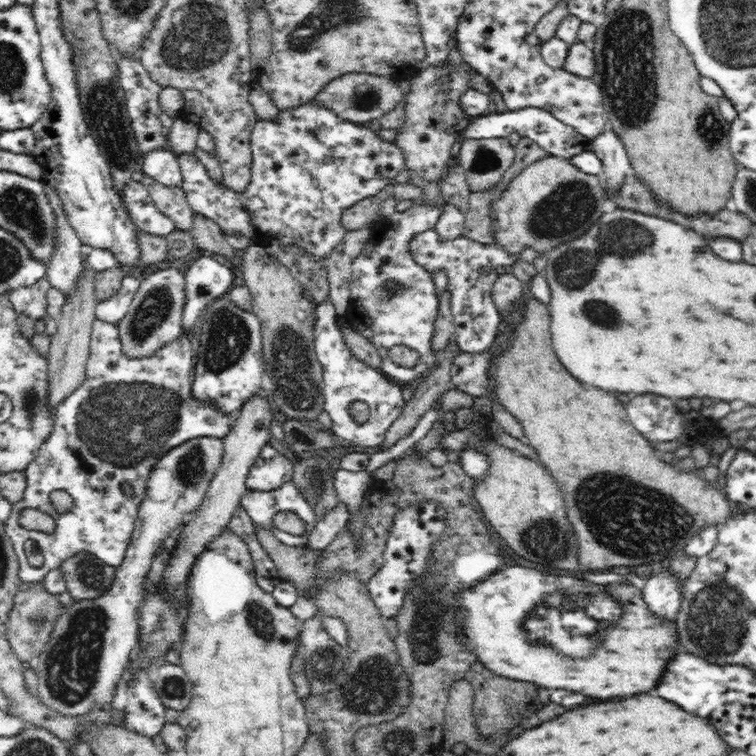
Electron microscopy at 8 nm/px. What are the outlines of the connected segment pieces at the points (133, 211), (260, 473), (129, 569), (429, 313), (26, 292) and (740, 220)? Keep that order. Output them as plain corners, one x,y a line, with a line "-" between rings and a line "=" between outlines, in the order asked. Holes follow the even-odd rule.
130,180
123,186
122,191
121,199
139,231
166,238
177,229
176,223
156,208
146,187
140,182
=
270,444
260,451
259,458
248,472
246,487
250,490
276,490
282,484
291,482
295,469
295,459
285,455
=
212,436
194,438
176,446
167,452
153,467
147,482
146,497
140,506
131,544
127,548
122,564
116,567
116,574
104,595
98,599
85,599
69,604
56,620
54,630
43,651
30,662
38,677
40,700
48,708
56,710
64,716
80,716
90,710
100,710
100,706
110,706
124,676
132,652
138,645
138,613
140,602
144,600
144,586
147,572
153,563
155,554
172,534
184,523
184,516
190,511
196,512
203,504
210,482
217,474
224,457
223,439
=
424,202
403,211
393,210
389,217
374,223
369,237
352,260
349,280
351,299
346,312
350,326
376,348
381,358
388,358
388,352
394,346
408,346
420,354
418,364
412,368
396,362
381,362
378,369
401,387
412,386
413,390
435,364
436,350
432,350
432,334
436,334
436,312
440,298
435,293
432,274
424,271
410,256
410,240
425,230
435,228
440,214
444,214
445,204
-
388,284
395,284
395,289
390,291
=
42,278
32,286
12,290
12,294
8,294
8,298
17,313
35,321
46,321
49,318
46,296
50,287
49,280
=
720,210
712,222
706,216
707,214
704,214
704,218
694,220
694,228
698,232
708,230
712,237
723,236
737,241
741,241
752,232
752,219
738,210

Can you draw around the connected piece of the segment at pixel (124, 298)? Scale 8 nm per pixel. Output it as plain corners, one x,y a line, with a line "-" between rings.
124,276
120,290
95,306
96,319
115,324
124,318
138,290
139,282
136,278

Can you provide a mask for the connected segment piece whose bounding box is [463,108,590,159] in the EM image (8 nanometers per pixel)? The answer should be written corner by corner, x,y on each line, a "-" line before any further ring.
524,108
514,112
496,113
493,110
487,115
481,115
475,122
472,122
466,128
463,137
466,139
479,138
506,138
512,133
516,133
524,138
533,140
538,146
541,146
548,154
556,157
570,158
575,154
590,151
590,140
582,134
574,131
572,127
562,124
555,120
549,112
539,108

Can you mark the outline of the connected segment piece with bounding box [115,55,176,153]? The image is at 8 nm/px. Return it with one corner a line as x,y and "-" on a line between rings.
120,55
115,57
118,60
118,81
125,92
126,108
129,117
129,123
132,124
132,131
136,139
138,148
142,153
154,149
168,149
167,141
168,132
176,118
167,116
157,103
157,98
162,86
150,78
149,72
142,66
141,62
136,59
126,59

